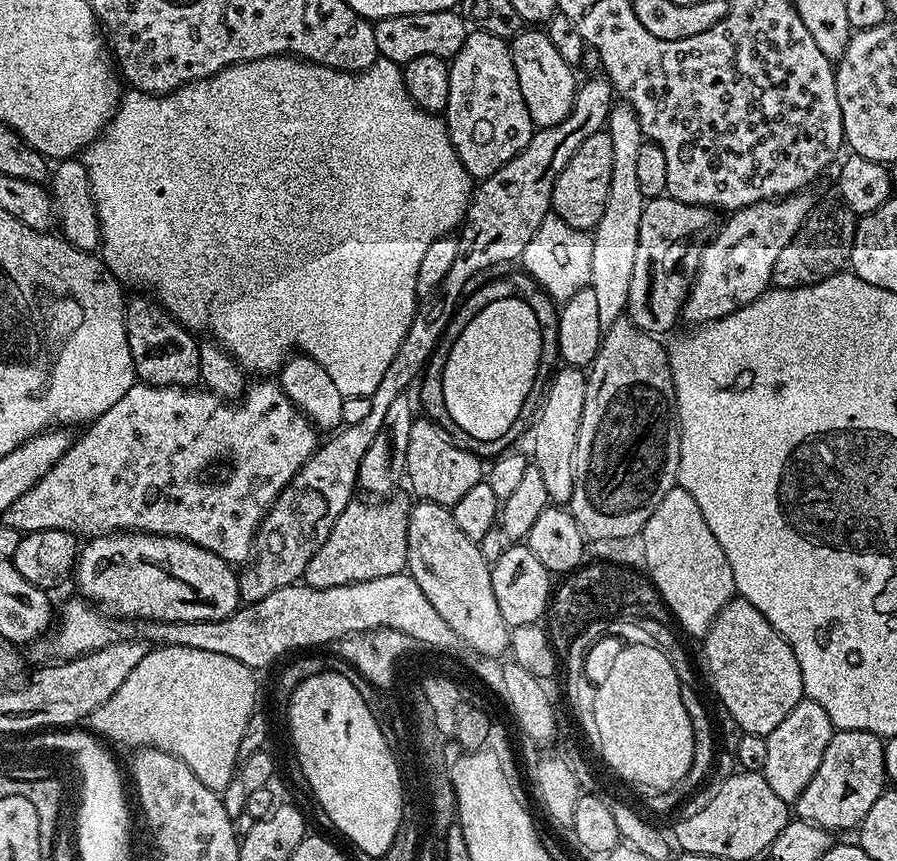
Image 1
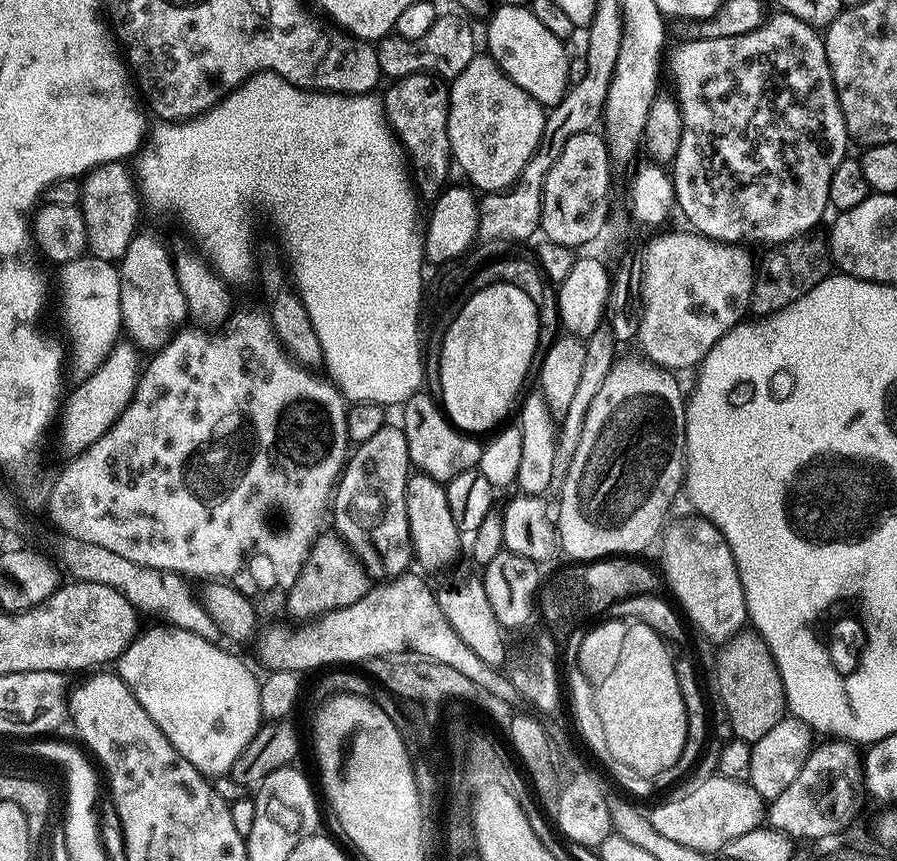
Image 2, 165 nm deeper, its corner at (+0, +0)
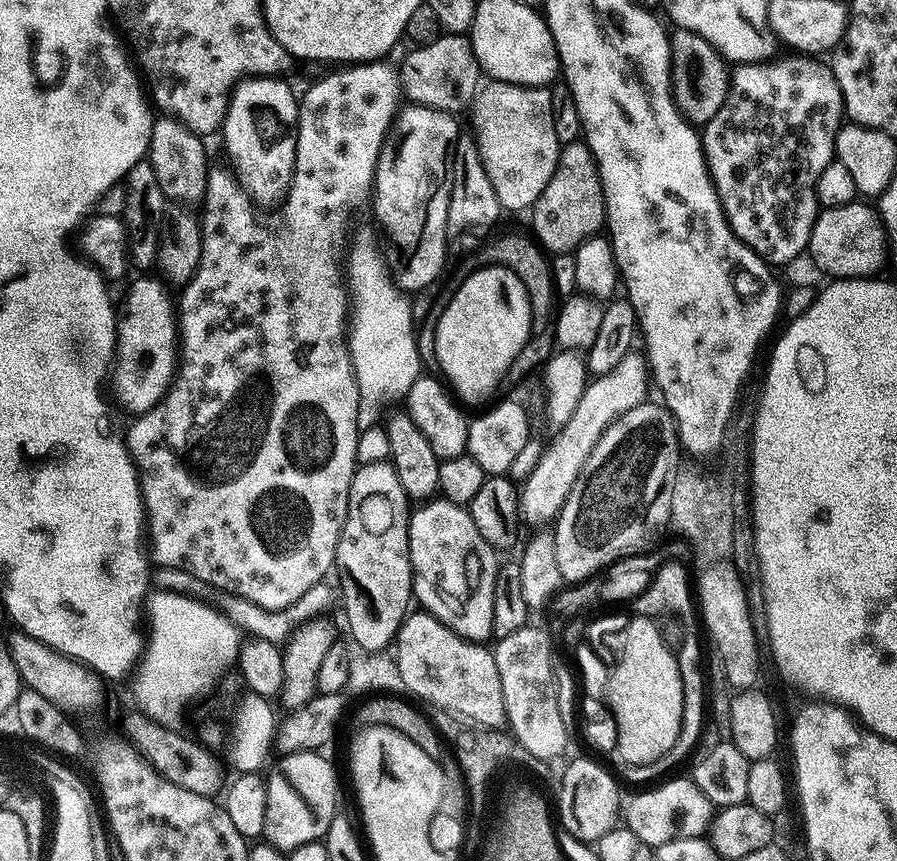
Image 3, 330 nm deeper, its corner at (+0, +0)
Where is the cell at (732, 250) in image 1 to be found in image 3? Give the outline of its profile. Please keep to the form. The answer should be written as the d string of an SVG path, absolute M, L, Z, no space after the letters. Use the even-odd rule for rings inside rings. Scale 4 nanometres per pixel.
M639 351L627 352L612 370L604 376L597 376L587 385L586 391L578 398L574 410L568 413L564 427L559 429L556 444L545 450L540 461L532 468L524 486L520 488L521 517L523 521L539 530L551 525L559 516L574 482L578 478L578 470L590 450L602 436L606 426L612 423L621 413L639 405L640 395L650 388L650 364Z

